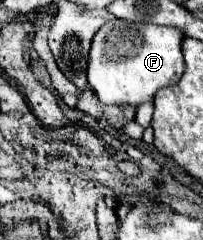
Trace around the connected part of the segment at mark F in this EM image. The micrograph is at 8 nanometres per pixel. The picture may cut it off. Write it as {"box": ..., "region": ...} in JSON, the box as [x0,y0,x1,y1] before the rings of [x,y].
{"box":[87,19,183,105],"region":[[[113,19],[105,23],[93,37],[87,79],[89,87],[103,103],[141,105],[167,85],[175,85],[183,75],[183,31],[175,27],[159,27],[153,23],[131,23]]]}

